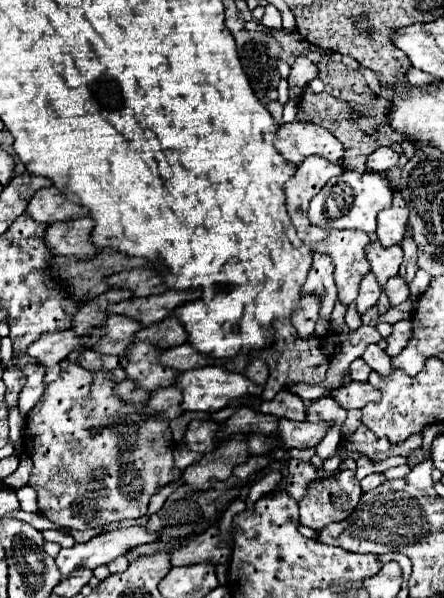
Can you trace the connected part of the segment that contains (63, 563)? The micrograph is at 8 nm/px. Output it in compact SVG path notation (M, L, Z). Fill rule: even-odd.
M144 526L118 528L112 532L104 532L86 544L74 544L72 548L62 548L60 554L56 556L56 564L62 574L62 580L66 580L78 568L94 570L96 566L108 564L114 558L122 556L126 548L134 548L138 544L154 540L158 540L158 534L148 534Z

